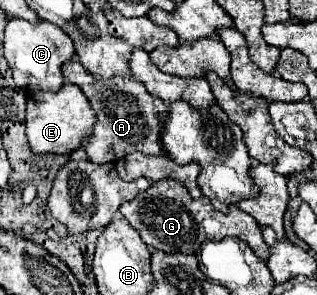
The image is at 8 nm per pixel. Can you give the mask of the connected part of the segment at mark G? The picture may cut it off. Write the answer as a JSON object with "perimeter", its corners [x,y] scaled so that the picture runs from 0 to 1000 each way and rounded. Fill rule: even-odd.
{"perimeter":[[[508,607],[476,620],[464,647],[438,654],[413,681],[394,681],[375,715],[407,749],[407,763],[432,776],[470,837],[521,858],[615,858],[647,810],[703,810],[716,797],[741,797],[767,810],[830,885],[849,864],[849,837],[830,817],[823,776],[792,729],[760,715],[748,695],[722,695],[722,715],[697,722],[672,708],[653,668],[603,675],[584,627],[552,607]]]}

